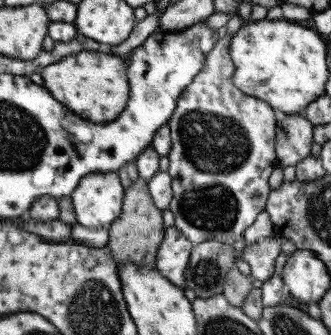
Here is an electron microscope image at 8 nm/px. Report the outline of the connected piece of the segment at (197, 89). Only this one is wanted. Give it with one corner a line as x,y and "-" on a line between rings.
227,37
217,38
213,49
206,53
202,68
179,94
166,125
170,129
171,147
167,173
170,175
172,198
168,210
174,217
173,226
187,241
196,244
215,240
233,243
264,210
268,193
267,179
277,166
274,154
274,110
259,98
241,93
231,83
233,64
228,54

